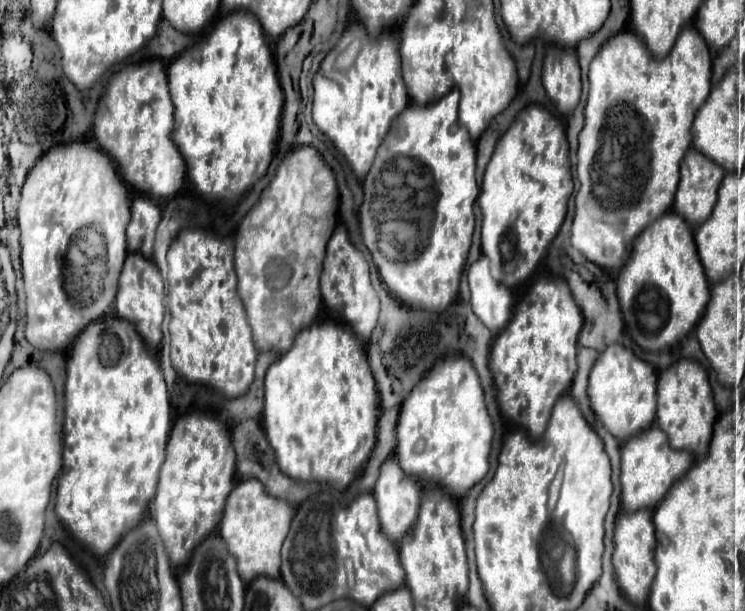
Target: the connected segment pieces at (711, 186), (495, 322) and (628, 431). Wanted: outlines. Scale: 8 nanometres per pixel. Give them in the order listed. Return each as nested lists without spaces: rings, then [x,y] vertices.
[[[689,148],[681,160],[681,180],[675,194],[675,212],[687,222],[703,222],[717,200],[725,170],[699,150]]]
[[[481,256],[469,266],[469,288],[471,288],[471,306],[479,320],[493,332],[501,332],[503,324],[511,318],[513,294],[507,286],[493,278],[489,270],[487,256]]]
[[[609,344],[597,358],[589,374],[589,400],[595,416],[621,442],[649,428],[655,420],[655,368],[637,358],[631,348],[623,344]]]

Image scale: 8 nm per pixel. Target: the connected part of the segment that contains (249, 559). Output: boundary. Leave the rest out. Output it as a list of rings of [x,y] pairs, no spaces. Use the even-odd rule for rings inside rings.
[[[245,478],[235,484],[227,496],[225,512],[219,522],[219,534],[227,542],[229,552],[237,558],[239,574],[245,582],[255,576],[279,576],[281,566],[281,546],[289,532],[295,508],[281,498],[265,492],[265,486],[257,478]]]

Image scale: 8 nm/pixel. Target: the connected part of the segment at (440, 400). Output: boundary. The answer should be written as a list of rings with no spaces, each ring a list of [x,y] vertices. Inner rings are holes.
[[[451,354],[439,360],[409,392],[403,402],[399,422],[397,422],[397,450],[395,456],[399,466],[419,482],[429,482],[445,488],[449,494],[461,498],[465,492],[477,484],[489,470],[489,452],[491,452],[493,424],[487,414],[487,404],[479,374],[473,362],[463,354]]]

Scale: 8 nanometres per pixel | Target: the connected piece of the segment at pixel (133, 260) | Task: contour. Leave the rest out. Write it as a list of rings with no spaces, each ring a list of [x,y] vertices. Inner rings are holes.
[[[129,252],[125,258],[125,264],[123,264],[123,270],[121,270],[121,278],[119,278],[115,310],[117,310],[119,318],[125,318],[135,324],[137,332],[143,336],[143,340],[151,348],[157,348],[161,342],[161,322],[163,322],[163,314],[165,314],[163,300],[165,300],[163,278],[161,278],[155,262],[145,258],[141,252]]]

